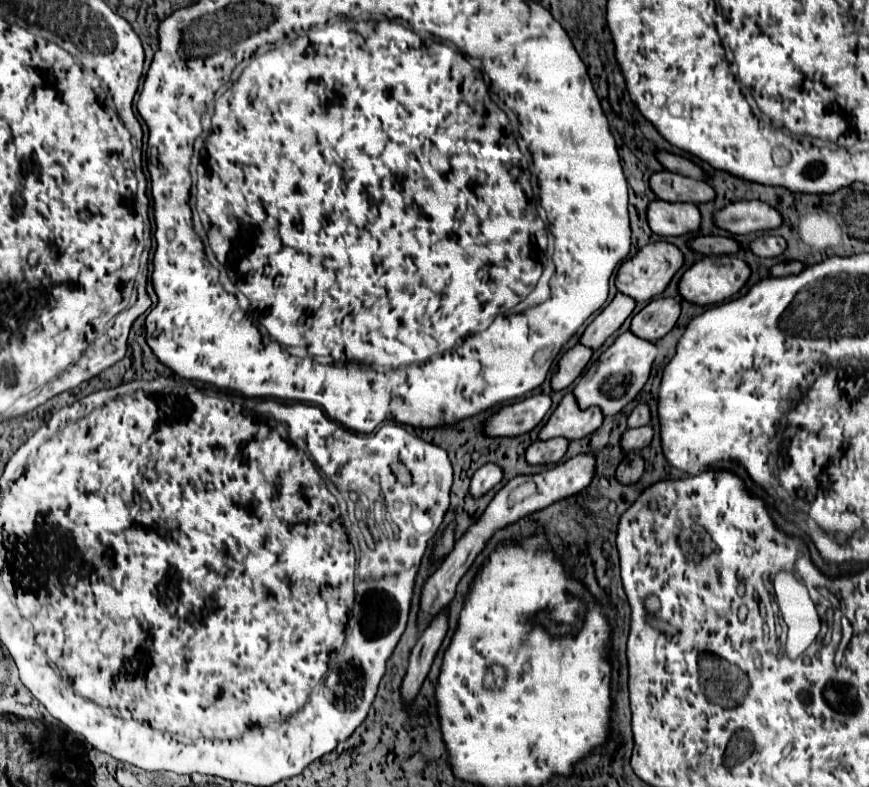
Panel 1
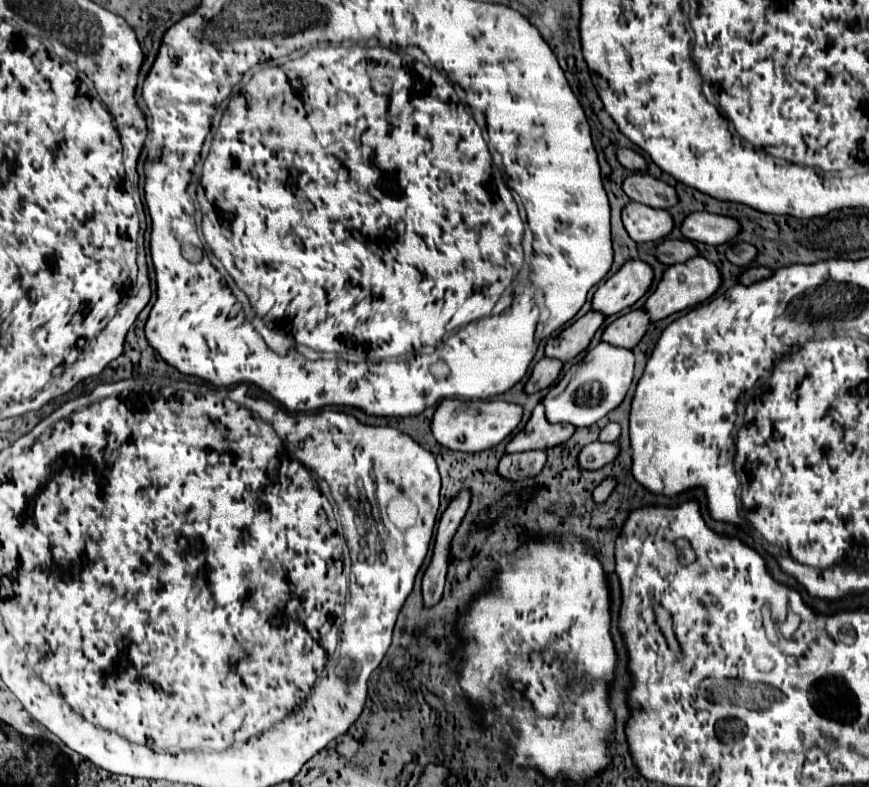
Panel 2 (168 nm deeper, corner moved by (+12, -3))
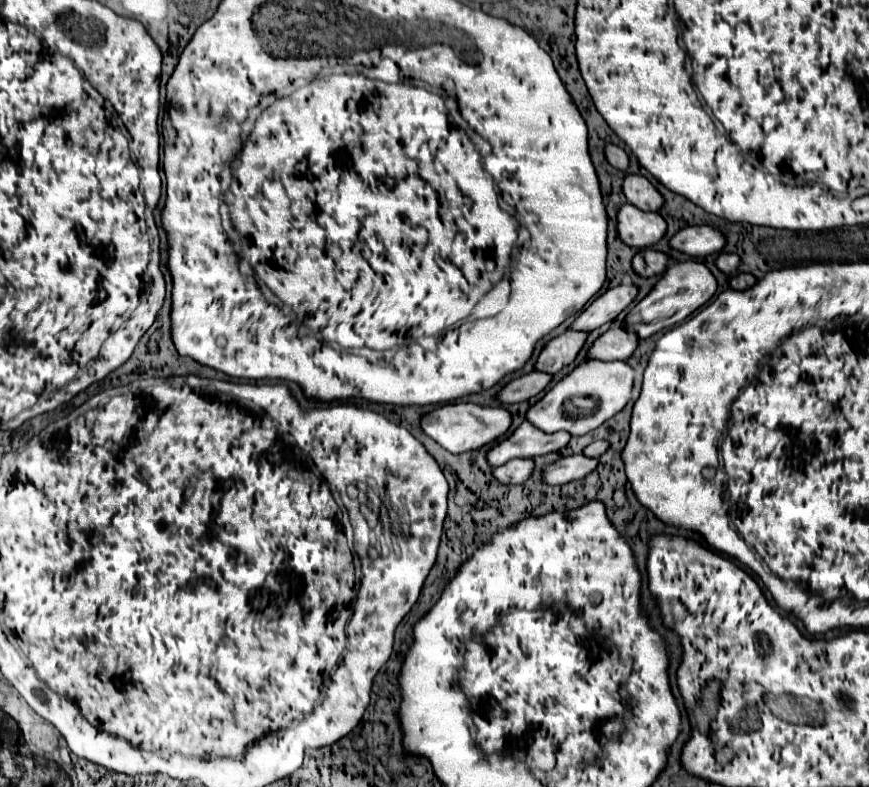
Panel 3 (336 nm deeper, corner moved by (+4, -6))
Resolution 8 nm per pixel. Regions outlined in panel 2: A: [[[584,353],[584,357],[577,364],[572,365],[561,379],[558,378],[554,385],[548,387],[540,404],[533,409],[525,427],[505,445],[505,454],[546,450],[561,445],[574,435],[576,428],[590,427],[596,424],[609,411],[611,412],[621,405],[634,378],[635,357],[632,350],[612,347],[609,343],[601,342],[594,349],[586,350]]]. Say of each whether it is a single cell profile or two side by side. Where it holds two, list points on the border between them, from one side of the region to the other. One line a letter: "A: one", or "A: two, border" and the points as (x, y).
A: two, border (540, 404), (543, 406), (543, 413), (549, 422), (566, 422), (575, 428)

